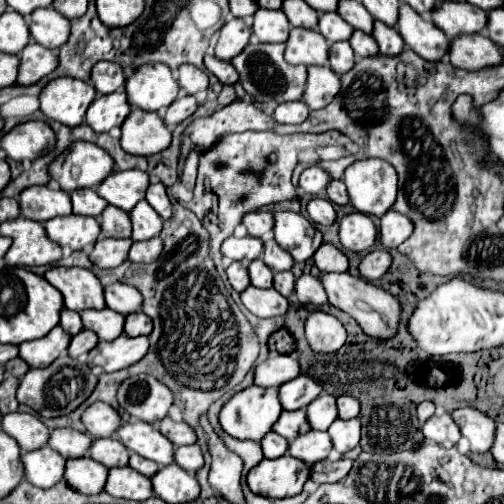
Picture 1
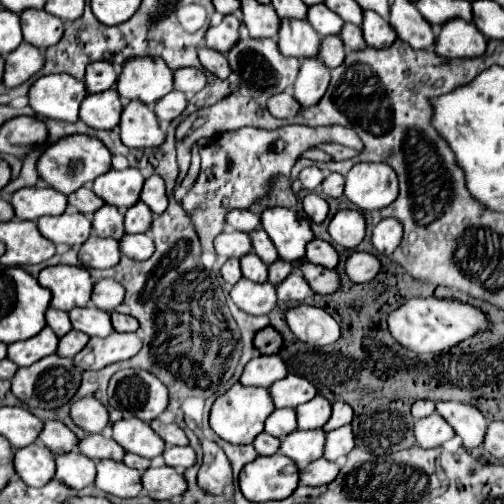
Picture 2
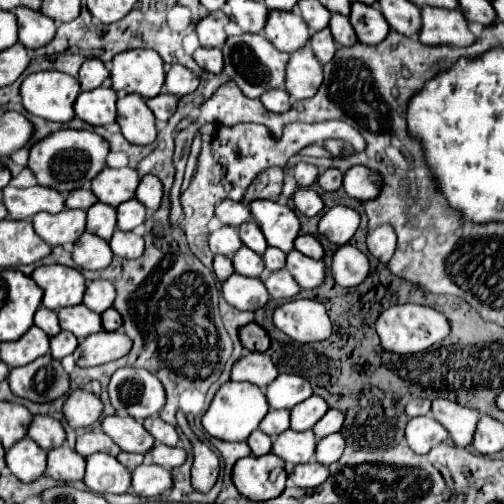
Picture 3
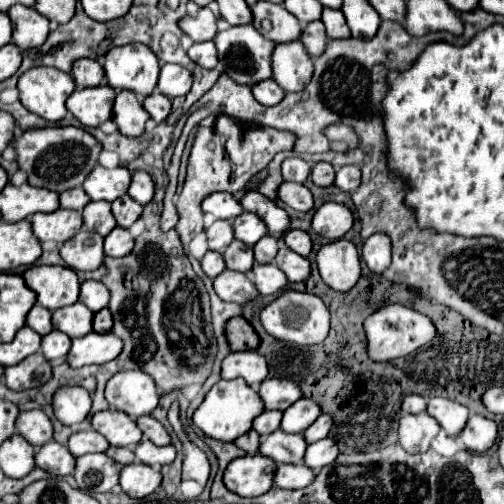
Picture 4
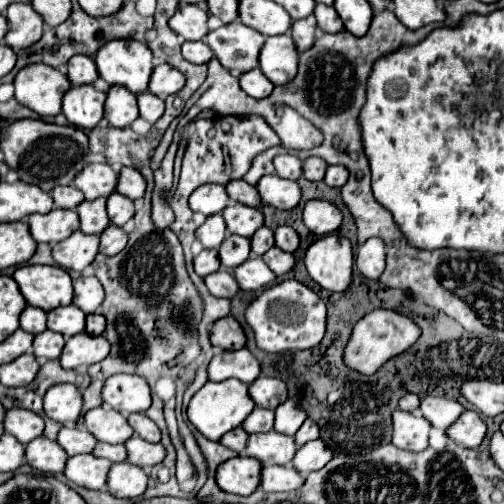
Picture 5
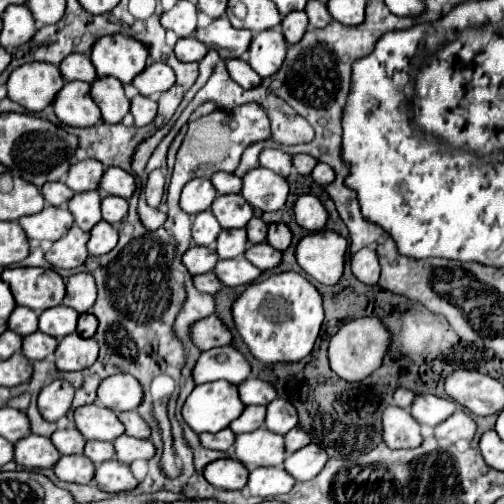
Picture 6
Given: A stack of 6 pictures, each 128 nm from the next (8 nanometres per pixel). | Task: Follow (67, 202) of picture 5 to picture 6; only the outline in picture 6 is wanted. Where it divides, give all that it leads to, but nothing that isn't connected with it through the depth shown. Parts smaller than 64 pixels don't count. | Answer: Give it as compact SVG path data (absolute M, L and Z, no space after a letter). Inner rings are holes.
M48 182L48 184L44 184L44 186L40 188L40 192L42 192L44 200L46 200L48 204L52 204L52 206L62 206L62 204L66 204L66 202L72 198L72 194L74 194L64 182Z

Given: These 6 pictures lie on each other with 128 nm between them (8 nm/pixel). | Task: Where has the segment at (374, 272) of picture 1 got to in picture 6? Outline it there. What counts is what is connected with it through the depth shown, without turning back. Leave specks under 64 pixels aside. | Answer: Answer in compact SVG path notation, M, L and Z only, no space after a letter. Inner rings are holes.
M330 230L306 234L296 246L296 262L320 284L336 284L344 270L344 254L348 242Z

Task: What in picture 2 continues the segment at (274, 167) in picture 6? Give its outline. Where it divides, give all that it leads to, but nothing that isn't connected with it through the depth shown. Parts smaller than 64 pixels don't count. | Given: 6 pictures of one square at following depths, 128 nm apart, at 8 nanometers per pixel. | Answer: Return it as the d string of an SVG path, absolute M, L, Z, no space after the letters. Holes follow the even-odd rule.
M308 166L308 168L304 168L304 170L300 172L298 180L302 182L304 190L312 192L312 190L316 190L316 186L324 180L324 172L322 172L320 168L316 168L316 166Z

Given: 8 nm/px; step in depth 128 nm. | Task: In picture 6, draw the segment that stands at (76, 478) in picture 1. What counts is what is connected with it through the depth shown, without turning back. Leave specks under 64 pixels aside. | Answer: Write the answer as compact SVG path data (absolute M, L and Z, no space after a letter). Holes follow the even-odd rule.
M24 436L14 444L14 462L22 464L24 468L52 468L60 454L56 452L50 438L44 436Z

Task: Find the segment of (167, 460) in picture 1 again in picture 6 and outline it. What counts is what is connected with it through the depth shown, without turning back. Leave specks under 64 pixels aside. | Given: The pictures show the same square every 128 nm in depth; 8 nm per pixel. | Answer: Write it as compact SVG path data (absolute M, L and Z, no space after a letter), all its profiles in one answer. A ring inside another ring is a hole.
M88 404L74 410L74 422L80 434L88 440L108 440L112 442L124 434L124 426L118 416L102 404Z

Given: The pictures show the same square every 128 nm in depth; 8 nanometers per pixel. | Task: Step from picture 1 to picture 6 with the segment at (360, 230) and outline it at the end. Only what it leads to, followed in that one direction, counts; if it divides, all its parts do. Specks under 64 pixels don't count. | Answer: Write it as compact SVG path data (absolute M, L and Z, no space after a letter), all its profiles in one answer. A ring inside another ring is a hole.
M302 194L294 202L296 222L306 230L320 230L328 220L328 212L320 204L320 200L312 194Z

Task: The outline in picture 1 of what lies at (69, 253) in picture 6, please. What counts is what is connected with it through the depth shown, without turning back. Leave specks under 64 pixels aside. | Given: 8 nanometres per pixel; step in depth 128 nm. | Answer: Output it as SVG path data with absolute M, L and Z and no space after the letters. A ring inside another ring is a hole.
M100 238L96 240L92 252L88 254L90 262L98 268L116 268L128 258L128 248L132 240L114 240L114 238Z

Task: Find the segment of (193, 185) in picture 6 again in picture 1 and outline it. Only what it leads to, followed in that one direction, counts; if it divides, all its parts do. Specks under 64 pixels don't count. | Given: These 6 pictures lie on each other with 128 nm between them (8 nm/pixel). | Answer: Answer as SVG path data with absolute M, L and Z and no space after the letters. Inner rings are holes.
M252 212L242 218L242 224L248 228L250 236L264 236L272 230L272 212Z

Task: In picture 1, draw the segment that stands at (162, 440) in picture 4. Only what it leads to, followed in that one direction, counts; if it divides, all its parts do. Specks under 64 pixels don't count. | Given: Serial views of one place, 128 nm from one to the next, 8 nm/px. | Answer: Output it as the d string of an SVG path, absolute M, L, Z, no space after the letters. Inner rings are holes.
M164 418L156 424L156 428L174 444L174 446L186 446L196 442L194 430L186 422L172 422L170 418Z

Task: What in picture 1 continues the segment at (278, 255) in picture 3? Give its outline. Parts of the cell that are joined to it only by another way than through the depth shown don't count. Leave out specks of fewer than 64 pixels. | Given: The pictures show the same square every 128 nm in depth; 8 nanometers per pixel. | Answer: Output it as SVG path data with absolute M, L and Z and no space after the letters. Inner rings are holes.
M290 270L274 272L274 290L278 290L282 296L292 294L292 284L294 284L294 274Z

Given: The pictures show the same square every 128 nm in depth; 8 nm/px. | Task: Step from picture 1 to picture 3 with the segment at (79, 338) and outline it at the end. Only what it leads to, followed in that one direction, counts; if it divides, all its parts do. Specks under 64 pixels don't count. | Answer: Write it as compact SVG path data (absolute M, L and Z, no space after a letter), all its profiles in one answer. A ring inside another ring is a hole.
M60 332L50 338L50 352L56 360L72 354L76 350L76 346L78 346L78 340L76 340L76 336L72 336L72 332Z

